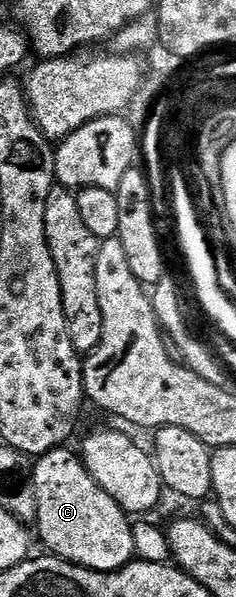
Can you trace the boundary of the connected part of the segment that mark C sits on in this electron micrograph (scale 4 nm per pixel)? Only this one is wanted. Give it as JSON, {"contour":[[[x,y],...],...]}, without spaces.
{"contour":[[[70,448],[50,450],[46,454],[37,455],[33,467],[38,509],[36,527],[38,526],[38,534],[42,537],[43,544],[50,549],[47,551],[53,557],[63,558],[66,562],[89,570],[119,570],[135,561],[132,540],[134,527],[131,519],[122,511],[120,504],[116,504],[116,500],[112,500],[112,496],[108,496],[108,492],[104,492],[104,488],[100,488],[96,480],[92,480],[88,468],[75,451],[73,454]]]}

